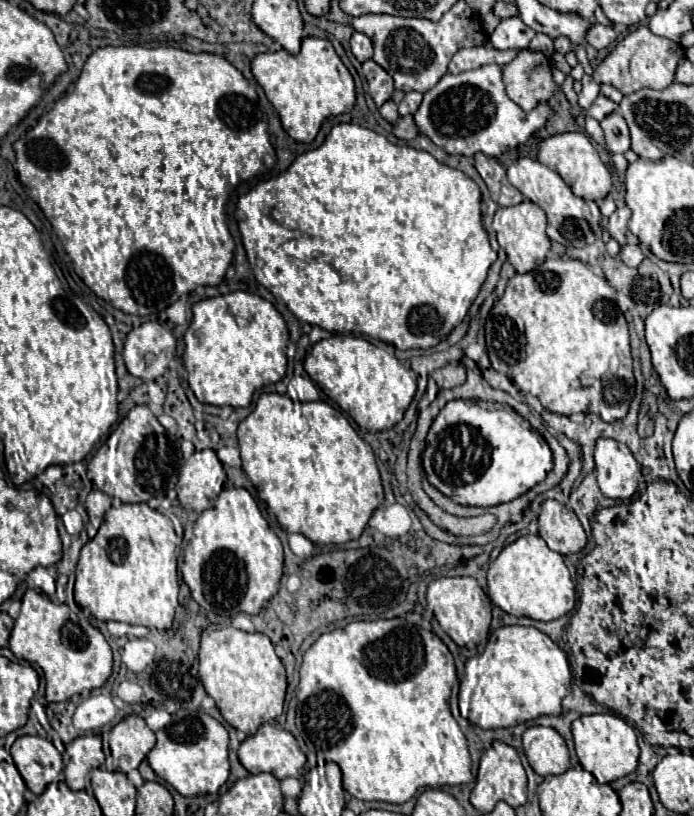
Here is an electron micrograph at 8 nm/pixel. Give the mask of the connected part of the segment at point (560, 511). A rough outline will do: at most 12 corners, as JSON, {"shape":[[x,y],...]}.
{"shape":[[546,500],[539,535],[560,554],[580,552],[587,535],[572,510]]}

